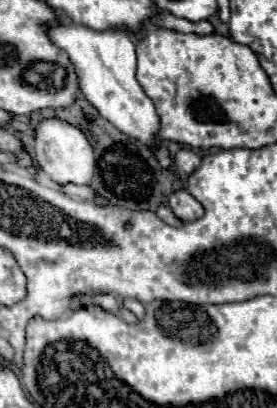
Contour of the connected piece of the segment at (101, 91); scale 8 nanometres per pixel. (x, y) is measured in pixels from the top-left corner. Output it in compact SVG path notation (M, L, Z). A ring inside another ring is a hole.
M65 21L59 25L51 23L49 37L57 47L67 51L67 55L69 55L69 59L75 65L75 71L79 75L79 89L85 95L85 99L99 111L99 115L105 117L107 121L111 121L121 133L155 149L155 157L163 169L173 167L169 149L165 145L161 145L161 139L157 137L159 135L159 115L155 111L155 105L151 103L151 99L147 99L143 87L139 87L139 81L135 79L135 45L131 43L127 31L111 31L111 29L109 31L95 31L95 29L89 29L85 25L75 25L71 21Z

